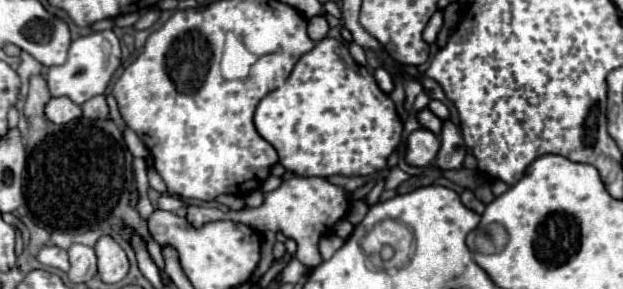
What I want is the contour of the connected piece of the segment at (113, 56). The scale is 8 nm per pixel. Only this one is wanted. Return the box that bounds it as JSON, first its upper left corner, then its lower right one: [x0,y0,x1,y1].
[46,31,120,105]

